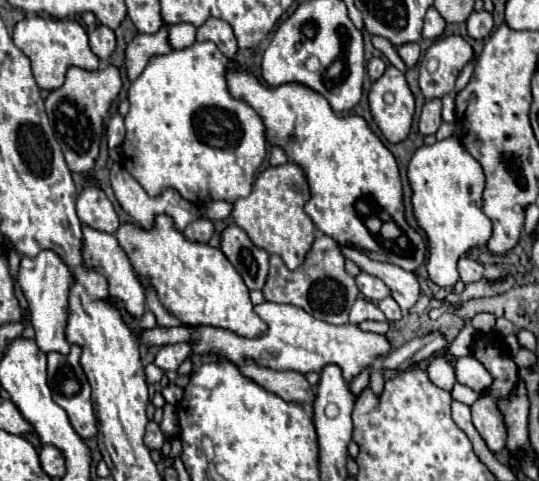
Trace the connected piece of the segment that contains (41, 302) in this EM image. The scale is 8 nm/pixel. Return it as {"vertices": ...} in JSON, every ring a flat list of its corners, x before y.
{"vertices":[[43,249,37,257,21,257,19,263,19,277,17,277,23,295,29,303,31,311,31,325,35,327,35,339,37,345,41,347,43,353,57,351,67,355,69,353,69,341,65,337,65,327,67,327,67,317,69,317,69,287,71,287,71,271,63,263,63,259,51,251]]}

